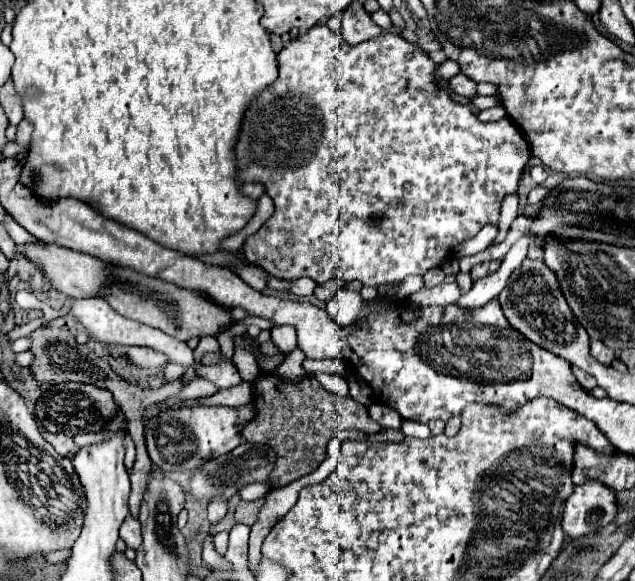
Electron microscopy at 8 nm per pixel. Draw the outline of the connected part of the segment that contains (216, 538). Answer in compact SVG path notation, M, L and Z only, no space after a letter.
M221 531L221 533L215 533L213 535L213 547L219 555L225 555L227 551L227 543L229 543L229 533L227 531Z

